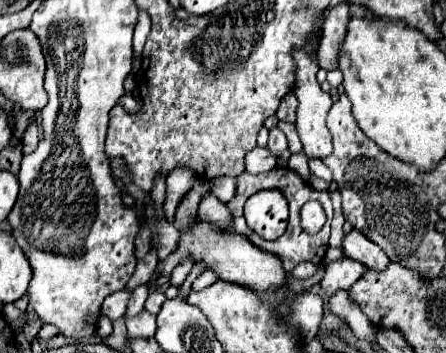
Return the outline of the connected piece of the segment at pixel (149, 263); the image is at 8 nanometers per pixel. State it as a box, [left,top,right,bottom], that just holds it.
[125,249,159,289]

